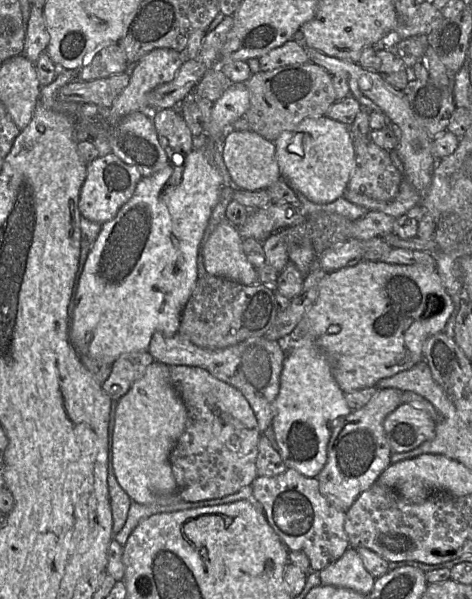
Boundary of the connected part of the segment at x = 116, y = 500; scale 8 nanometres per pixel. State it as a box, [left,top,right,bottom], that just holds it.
[107,442,133,535]

